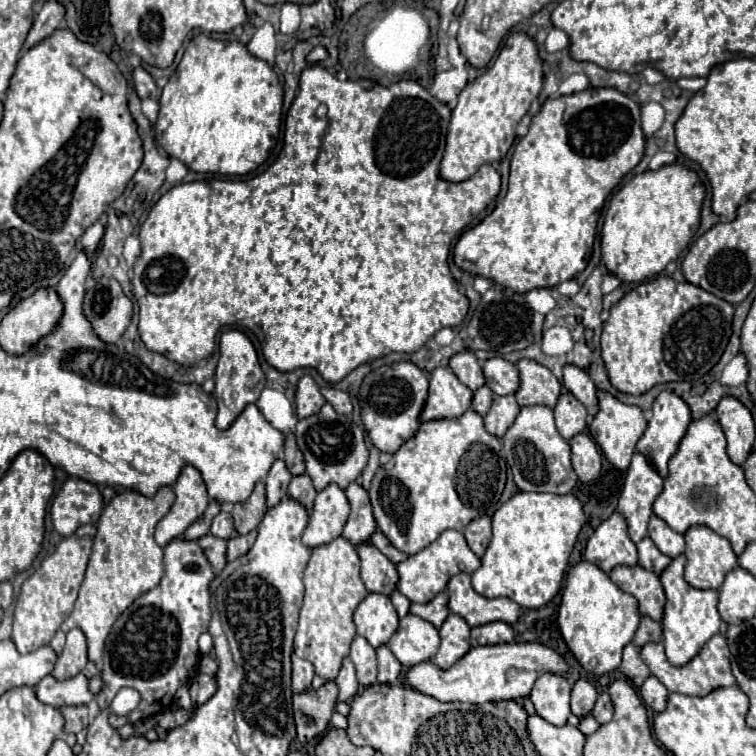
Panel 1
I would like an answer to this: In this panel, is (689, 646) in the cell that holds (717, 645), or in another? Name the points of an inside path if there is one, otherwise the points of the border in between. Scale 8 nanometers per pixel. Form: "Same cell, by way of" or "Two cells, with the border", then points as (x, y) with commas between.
Two cells, with the border (662, 642), (667, 659), (674, 666), (684, 667), (701, 652), (705, 643), (713, 635), (718, 635), (722, 632)

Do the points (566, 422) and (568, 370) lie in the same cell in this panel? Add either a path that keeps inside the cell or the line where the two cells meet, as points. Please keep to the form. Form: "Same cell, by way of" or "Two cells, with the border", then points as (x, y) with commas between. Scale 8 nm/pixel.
Two cells, with the border (563, 389), (569, 390), (583, 403), (587, 408), (590, 418)

